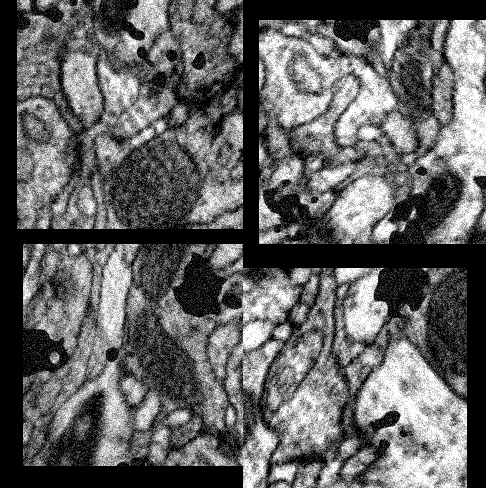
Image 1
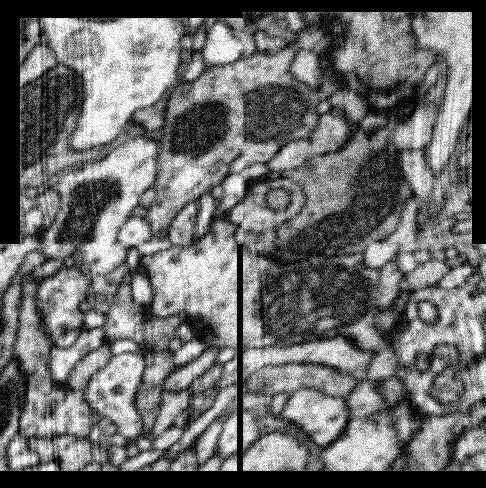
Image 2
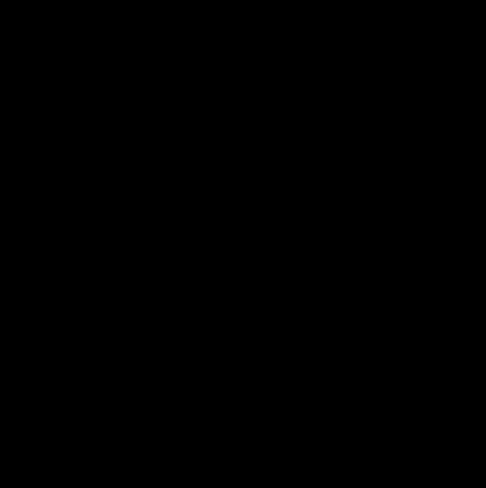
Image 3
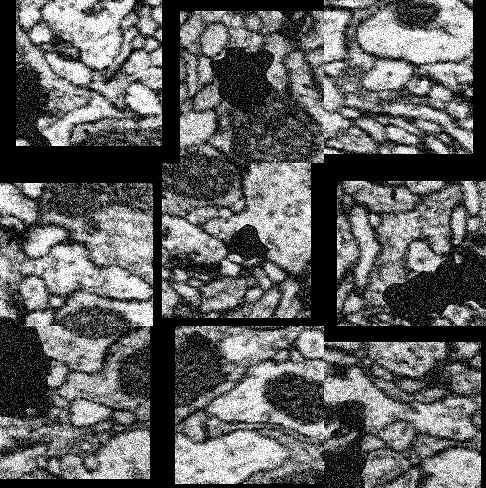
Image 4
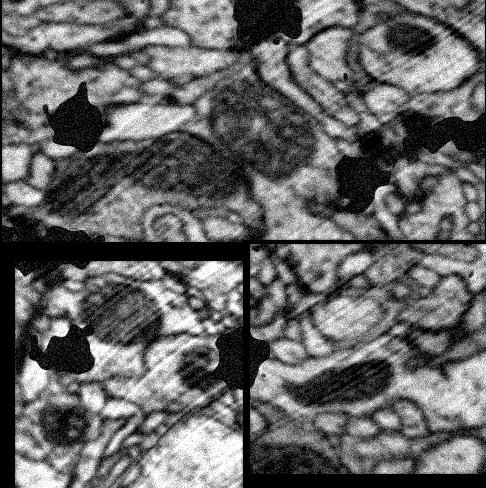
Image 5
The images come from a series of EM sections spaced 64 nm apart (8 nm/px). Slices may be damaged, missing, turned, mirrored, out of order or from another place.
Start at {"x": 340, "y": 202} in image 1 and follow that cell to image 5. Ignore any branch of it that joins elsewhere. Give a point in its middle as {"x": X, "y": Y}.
{"x": 343, "y": 319}

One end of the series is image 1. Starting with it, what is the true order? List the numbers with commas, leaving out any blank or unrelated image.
1, 5, 2, 4

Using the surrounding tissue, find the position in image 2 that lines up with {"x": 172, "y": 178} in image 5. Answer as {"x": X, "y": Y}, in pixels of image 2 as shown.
{"x": 320, "y": 236}

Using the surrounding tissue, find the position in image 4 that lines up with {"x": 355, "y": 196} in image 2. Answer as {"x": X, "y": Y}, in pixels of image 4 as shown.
{"x": 102, "y": 205}

